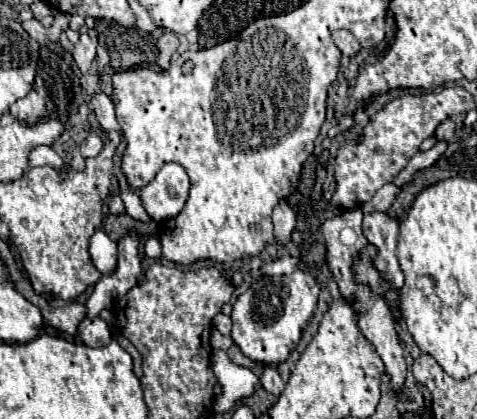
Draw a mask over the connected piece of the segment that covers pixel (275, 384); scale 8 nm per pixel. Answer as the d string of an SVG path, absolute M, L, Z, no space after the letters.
M267 366L265 372L263 372L263 376L261 376L261 386L263 386L267 392L271 392L273 396L279 396L279 394L283 392L283 388L285 388L285 382L281 380L277 368Z

